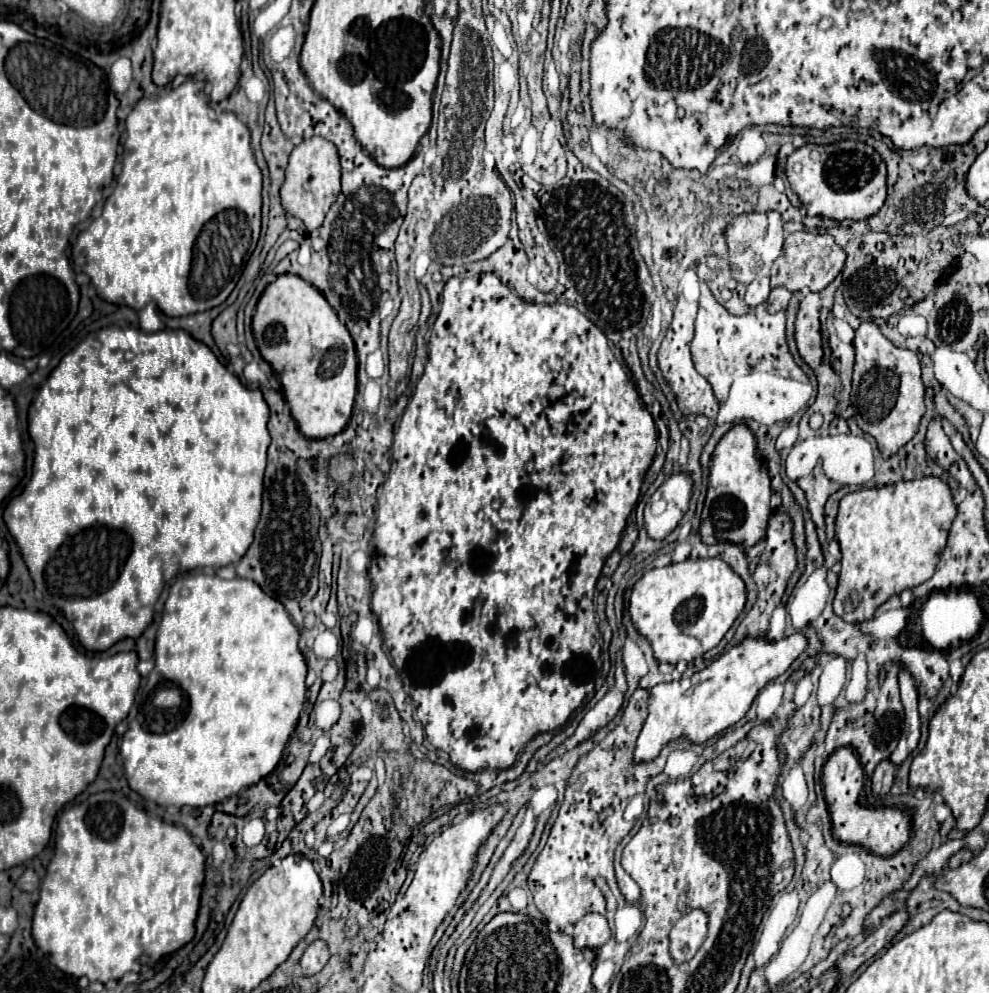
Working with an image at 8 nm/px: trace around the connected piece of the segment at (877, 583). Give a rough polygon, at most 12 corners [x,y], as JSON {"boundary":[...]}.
{"boundary":[[919,478],[841,498],[833,610],[873,618],[929,580],[957,514]]}

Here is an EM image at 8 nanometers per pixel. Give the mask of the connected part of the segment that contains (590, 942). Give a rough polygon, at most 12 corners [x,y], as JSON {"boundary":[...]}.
{"boundary":[[587,914],[575,924],[577,948],[597,950],[611,938],[603,914]]}

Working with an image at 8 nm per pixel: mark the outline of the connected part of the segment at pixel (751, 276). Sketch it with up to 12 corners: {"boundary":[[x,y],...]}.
{"boundary":[[781,214],[735,216],[729,270],[749,284],[769,274],[785,234]]}

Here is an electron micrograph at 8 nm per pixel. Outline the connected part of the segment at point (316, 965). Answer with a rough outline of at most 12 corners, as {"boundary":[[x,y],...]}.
{"boundary":[[315,940],[303,952],[299,964],[305,976],[323,970],[329,948]]}

